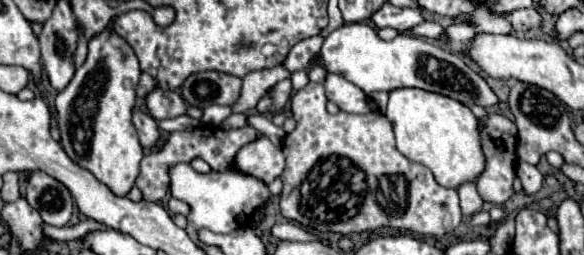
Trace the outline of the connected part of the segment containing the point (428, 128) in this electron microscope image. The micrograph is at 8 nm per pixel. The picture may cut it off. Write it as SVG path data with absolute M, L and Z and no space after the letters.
M399 88L389 94L385 116L393 124L399 152L411 162L427 166L437 184L459 188L465 182L477 182L485 168L485 156L479 140L479 120L467 106L435 92Z

